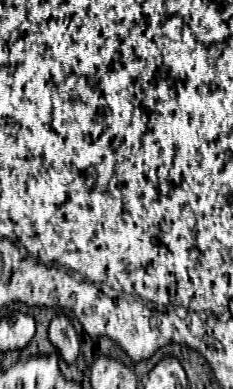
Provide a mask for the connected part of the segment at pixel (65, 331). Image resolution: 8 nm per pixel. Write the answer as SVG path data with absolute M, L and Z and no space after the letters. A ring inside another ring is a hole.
M57 315L51 319L49 325L49 341L59 349L61 357L67 363L73 363L79 355L79 339L71 325L71 321L65 315Z

